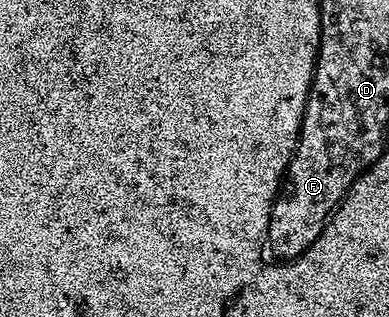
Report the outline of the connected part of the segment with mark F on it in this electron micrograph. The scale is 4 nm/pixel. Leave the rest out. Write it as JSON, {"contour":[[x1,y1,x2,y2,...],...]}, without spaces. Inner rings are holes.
{"contour":[[305,108,297,147,289,157,287,183,269,210,268,245,285,248,284,259,289,262,303,255,317,241,329,217,364,172,361,168,325,168,325,136,317,136,317,108]]}

